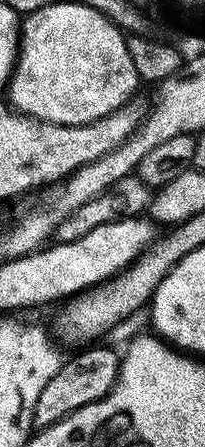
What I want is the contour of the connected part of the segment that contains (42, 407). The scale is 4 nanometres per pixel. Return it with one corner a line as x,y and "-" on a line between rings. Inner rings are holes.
86,346
79,356
67,359
56,374
49,378
36,401
33,425
35,429
51,428
54,424
59,424
65,416
104,398
112,390
118,377
119,353
114,353
110,348
94,347
98,346

